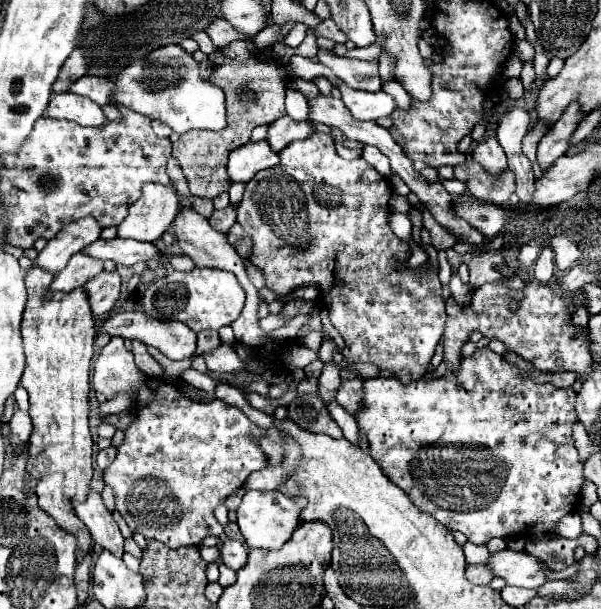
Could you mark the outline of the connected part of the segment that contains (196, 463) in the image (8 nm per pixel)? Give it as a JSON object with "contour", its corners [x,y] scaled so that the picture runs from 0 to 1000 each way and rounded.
{"contour":[[[198,552],[185,555],[185,562],[161,581],[155,598],[155,637],[178,654],[195,644],[228,647],[228,686],[208,709],[208,726],[195,739],[191,755],[171,772],[171,791],[185,798],[195,841],[205,847],[211,864],[221,874],[231,874],[241,883],[258,883],[281,900],[331,897],[341,880],[371,877],[371,864],[354,847],[358,831],[371,828],[381,811],[398,805],[418,775],[444,765],[441,745],[431,739],[431,729],[421,726],[421,719],[434,716],[434,703],[391,667],[368,657],[328,663],[275,624],[248,624],[225,601],[221,581],[208,571],[208,558]]]}

